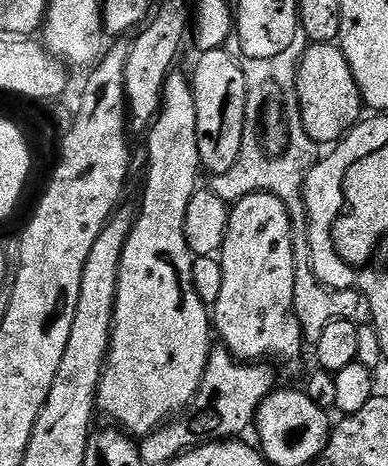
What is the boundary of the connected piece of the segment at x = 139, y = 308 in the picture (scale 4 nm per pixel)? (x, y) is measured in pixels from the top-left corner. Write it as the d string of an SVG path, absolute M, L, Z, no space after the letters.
M180 70L170 71L165 78L165 87L161 93L161 108L156 119L148 128L149 134L149 168L145 171L145 192L141 195L141 212L136 212L133 228L127 237L127 243L119 261L119 273L117 274L117 296L113 309L113 332L109 338L109 356L105 358L105 368L101 371L101 380L97 386L96 410L101 411L110 419L110 424L116 425L121 431L130 437L144 437L153 434L158 427L170 422L174 417L182 414L188 408L189 402L195 397L195 393L201 384L201 377L205 372L206 361L209 359L211 344L211 311L199 301L199 295L195 293L193 285L193 260L195 258L189 250L185 237L185 221L187 219L187 205L191 205L191 197L199 189L197 174L202 174L203 168L199 161L199 141L197 140L197 118L195 117L195 97L193 96L193 84L190 78L180 75Z

